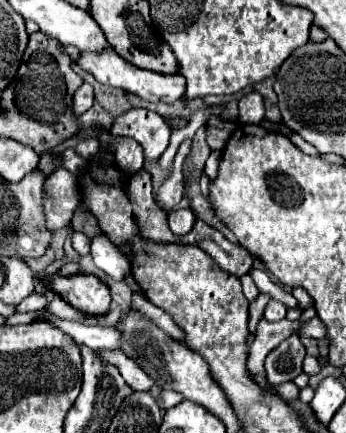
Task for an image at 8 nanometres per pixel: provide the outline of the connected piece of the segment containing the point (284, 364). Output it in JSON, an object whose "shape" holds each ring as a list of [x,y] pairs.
{"shape":[[[296,334],[284,340],[280,346],[276,346],[264,360],[268,384],[278,386],[288,380],[294,380],[302,372],[304,356],[306,356],[306,348]]]}

